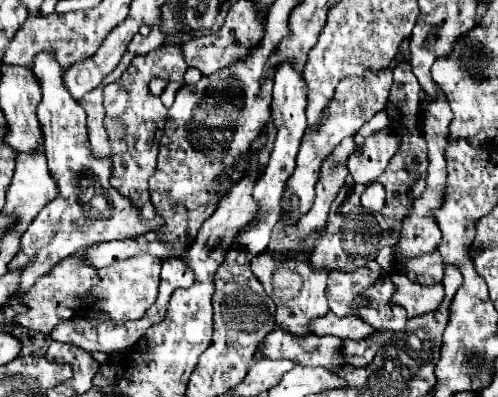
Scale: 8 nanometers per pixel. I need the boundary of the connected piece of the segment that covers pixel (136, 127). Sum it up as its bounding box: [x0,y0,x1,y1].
[105,44,187,218]

